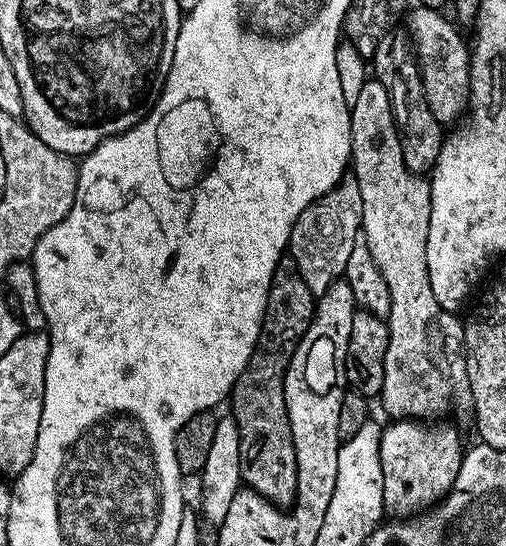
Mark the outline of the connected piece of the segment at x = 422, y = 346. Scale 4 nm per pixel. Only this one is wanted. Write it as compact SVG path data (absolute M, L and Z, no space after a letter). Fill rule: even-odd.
M366 79L360 88L356 102L349 109L351 115L351 177L359 183L359 195L363 195L363 219L361 232L371 247L371 256L383 271L387 291L391 291L391 311L388 315L389 342L383 387L379 402L393 419L430 419L441 413L452 393L462 392L468 386L465 362L465 326L456 312L443 308L431 291L427 275L427 227L431 219L431 191L429 181L420 173L412 173L403 163L401 140L393 121L391 99L387 87L376 79Z

